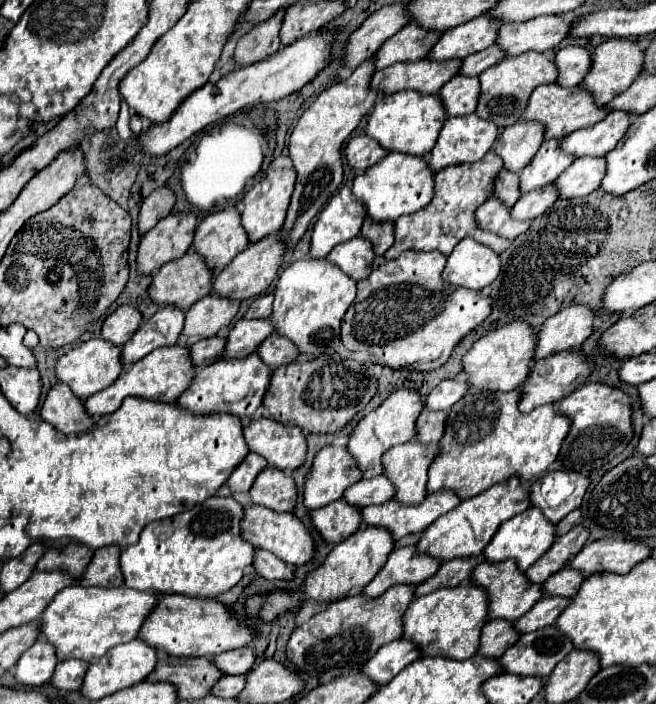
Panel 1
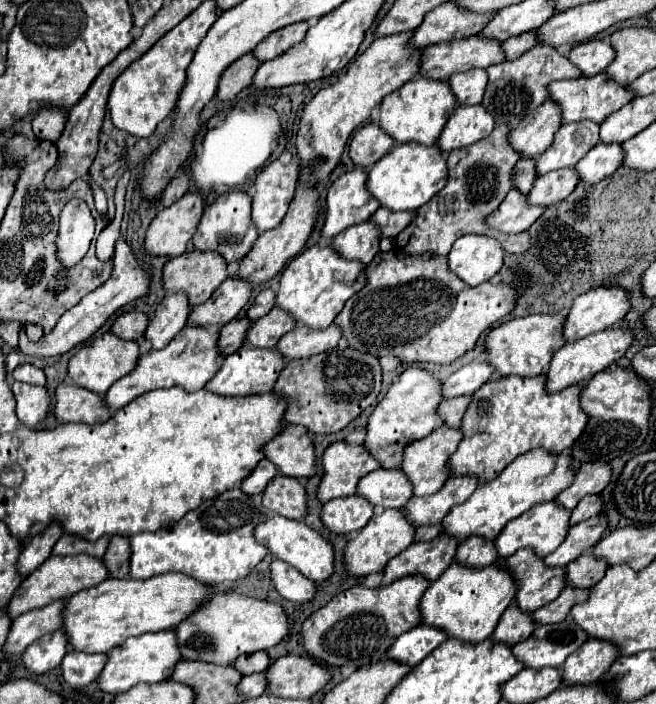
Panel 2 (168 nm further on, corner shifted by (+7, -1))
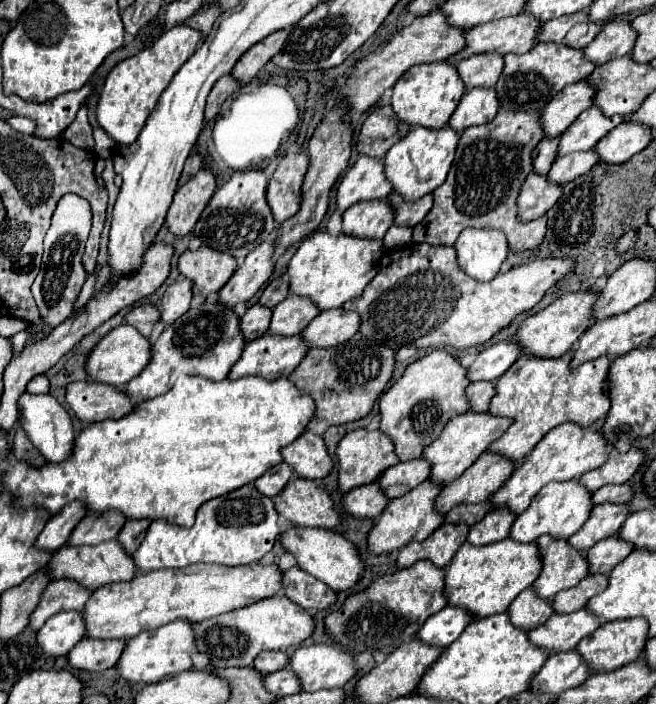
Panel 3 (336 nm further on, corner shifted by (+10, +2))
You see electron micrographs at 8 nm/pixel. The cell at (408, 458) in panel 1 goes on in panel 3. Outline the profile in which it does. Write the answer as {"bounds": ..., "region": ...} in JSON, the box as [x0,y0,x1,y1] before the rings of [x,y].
{"bounds":[422,412,510,486],"region":[[[466,412],[466,414],[460,414],[456,418],[452,418],[446,426],[444,426],[444,432],[436,438],[436,442],[428,444],[428,448],[424,448],[422,452],[422,458],[430,462],[430,482],[436,482],[440,486],[446,486],[450,484],[452,480],[456,480],[482,452],[486,452],[486,448],[496,440],[500,438],[506,428],[510,426],[510,420],[506,418],[496,418],[488,412]]]}

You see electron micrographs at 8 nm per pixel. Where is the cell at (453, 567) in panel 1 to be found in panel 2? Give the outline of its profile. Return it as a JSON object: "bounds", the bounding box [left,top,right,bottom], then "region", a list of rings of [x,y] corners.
{"bounds":[455,535,499,567],"region":[[[477,535],[467,537],[459,545],[457,557],[455,557],[457,563],[471,565],[471,567],[485,567],[485,565],[491,565],[497,559],[499,559],[499,555],[497,555],[497,549],[495,549],[495,541],[485,539],[485,537],[477,537]]]}

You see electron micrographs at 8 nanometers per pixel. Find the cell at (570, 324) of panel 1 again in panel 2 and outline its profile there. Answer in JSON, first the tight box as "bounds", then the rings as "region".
{"bounds":[565,287,631,341],"region":[[[599,287],[579,295],[565,321],[565,339],[577,341],[591,333],[613,327],[623,321],[631,309],[629,295],[623,287]]]}

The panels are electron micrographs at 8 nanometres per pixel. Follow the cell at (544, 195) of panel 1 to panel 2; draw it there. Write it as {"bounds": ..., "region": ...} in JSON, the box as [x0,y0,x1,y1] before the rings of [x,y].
{"bounds":[527,167,579,205],"region":[[[565,167],[565,169],[557,169],[551,171],[547,175],[537,177],[531,193],[527,195],[531,205],[553,205],[559,203],[559,199],[565,199],[573,193],[573,189],[579,183],[579,175],[573,167]]]}

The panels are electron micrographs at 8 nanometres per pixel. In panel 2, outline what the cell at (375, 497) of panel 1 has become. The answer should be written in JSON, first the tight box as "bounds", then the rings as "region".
{"bounds":[357,469,411,507],"region":[[[377,469],[359,481],[357,493],[375,507],[403,507],[411,497],[411,481],[403,469]]]}

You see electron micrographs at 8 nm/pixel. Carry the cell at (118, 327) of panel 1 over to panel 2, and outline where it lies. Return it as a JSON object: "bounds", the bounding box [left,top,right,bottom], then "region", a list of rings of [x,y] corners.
{"bounds":[111,311,149,341],"region":[[[129,311],[129,313],[123,313],[121,317],[117,317],[117,321],[113,323],[111,331],[115,335],[119,335],[121,339],[139,341],[145,335],[147,323],[149,323],[149,317],[145,313],[141,313],[141,311]]]}

